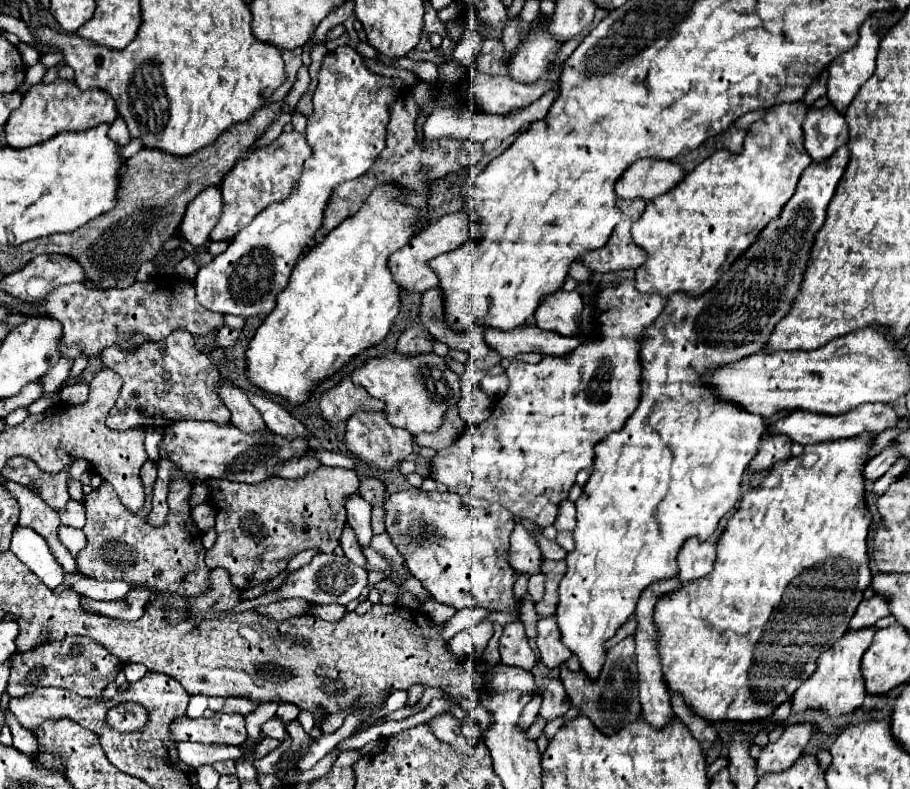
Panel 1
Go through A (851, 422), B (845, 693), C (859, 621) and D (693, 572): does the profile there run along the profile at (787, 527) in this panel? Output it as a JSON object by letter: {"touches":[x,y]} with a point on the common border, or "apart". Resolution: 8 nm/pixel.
{"A":{"touches":[842,438]},"B":{"touches":[817,659]},"C":{"touches":[853,614]},"D":{"touches":[708,572]}}

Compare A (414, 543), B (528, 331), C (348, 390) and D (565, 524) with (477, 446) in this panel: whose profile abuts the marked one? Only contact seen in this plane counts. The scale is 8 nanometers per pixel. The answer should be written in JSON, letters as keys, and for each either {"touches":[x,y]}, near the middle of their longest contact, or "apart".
{"A":{"touches":[484,500]},"B":{"touches":[564,354]},"C":"apart","D":{"touches":[558,509]}}

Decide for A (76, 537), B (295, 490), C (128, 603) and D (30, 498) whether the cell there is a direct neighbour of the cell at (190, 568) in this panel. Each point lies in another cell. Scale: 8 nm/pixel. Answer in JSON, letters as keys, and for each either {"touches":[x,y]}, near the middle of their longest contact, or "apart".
{"A":{"touches":[86,542]},"B":{"touches":[205,561]},"C":{"touches":[144,586]},"D":{"touches":[75,563]}}

